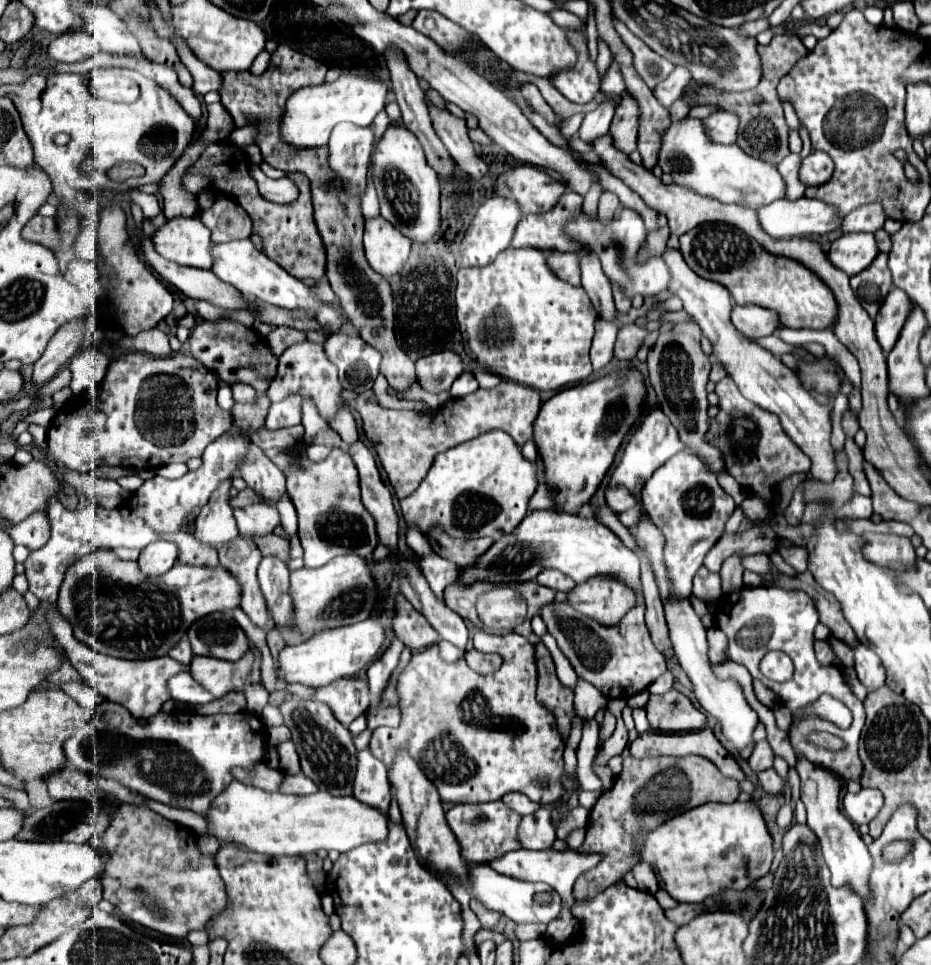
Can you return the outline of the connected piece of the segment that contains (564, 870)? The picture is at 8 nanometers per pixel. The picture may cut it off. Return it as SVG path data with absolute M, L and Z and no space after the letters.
M517 849L517 851L509 851L507 855L501 855L499 859L493 859L489 865L499 871L501 875L519 879L519 881L543 881L549 887L553 887L561 899L563 899L563 911L569 911L573 897L571 897L571 889L575 879L589 871L591 867L595 867L601 861L599 855L581 855L573 849L569 851L557 851L557 849L543 849L543 851L527 851L527 849Z

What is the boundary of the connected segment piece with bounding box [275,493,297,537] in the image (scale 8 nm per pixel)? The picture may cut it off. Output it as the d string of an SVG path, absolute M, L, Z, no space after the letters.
M285 493L285 497L279 499L279 503L275 503L275 507L277 507L279 515L281 515L281 525L285 527L289 537L295 535L297 533L297 511L295 511L295 507L291 503L291 497Z

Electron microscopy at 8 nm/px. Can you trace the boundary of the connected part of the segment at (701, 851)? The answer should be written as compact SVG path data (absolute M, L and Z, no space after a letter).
M753 801L699 805L665 821L647 835L643 845L643 861L653 865L659 885L679 903L701 903L705 897L727 891L727 887L747 889L753 879L769 871L773 855L773 839Z

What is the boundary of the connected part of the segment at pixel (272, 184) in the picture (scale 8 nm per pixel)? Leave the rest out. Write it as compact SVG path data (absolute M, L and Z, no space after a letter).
M257 165L251 167L251 177L257 181L261 197L271 203L291 203L297 199L297 185L287 177L281 179L265 177L265 173Z

